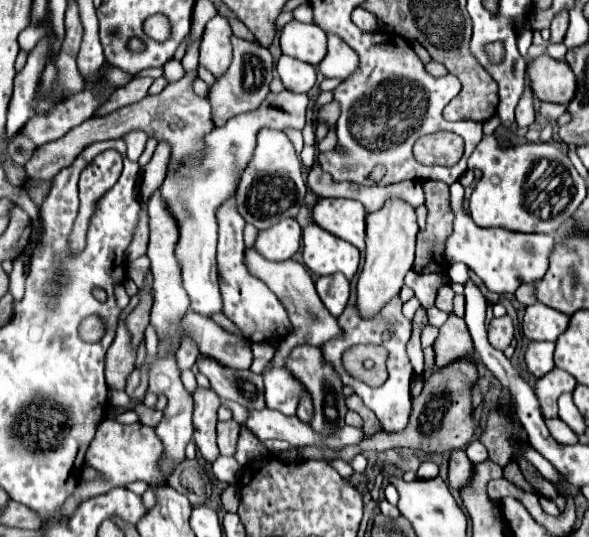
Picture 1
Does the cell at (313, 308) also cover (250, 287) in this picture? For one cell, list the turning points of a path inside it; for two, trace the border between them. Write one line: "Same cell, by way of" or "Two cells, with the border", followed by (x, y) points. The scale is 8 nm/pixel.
Two cells, with the border (244, 261), (248, 272), (252, 276), (263, 280), (264, 284), (276, 294), (278, 300), (280, 300), (288, 313), (293, 326), (292, 330)

